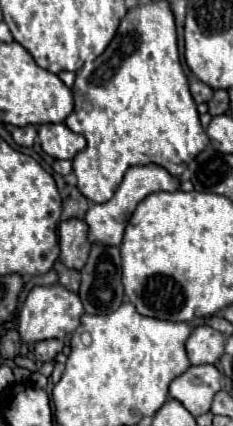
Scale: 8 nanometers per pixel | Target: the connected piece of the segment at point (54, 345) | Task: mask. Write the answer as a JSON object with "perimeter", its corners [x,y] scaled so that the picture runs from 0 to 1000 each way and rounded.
{"perimeter":[[[193,796],[193,800],[159,800],[142,810],[142,833],[167,852],[185,847],[227,847],[236,833],[270,819],[270,800],[262,796]]]}

